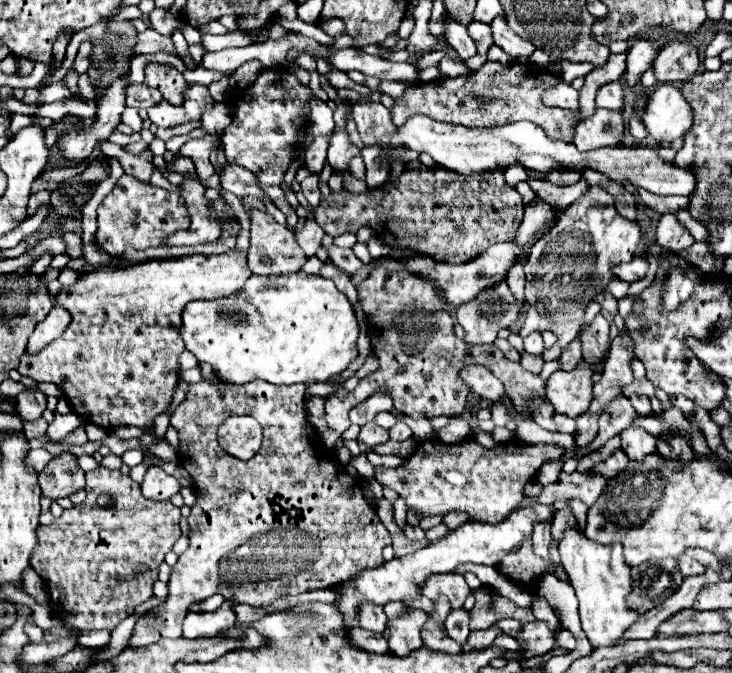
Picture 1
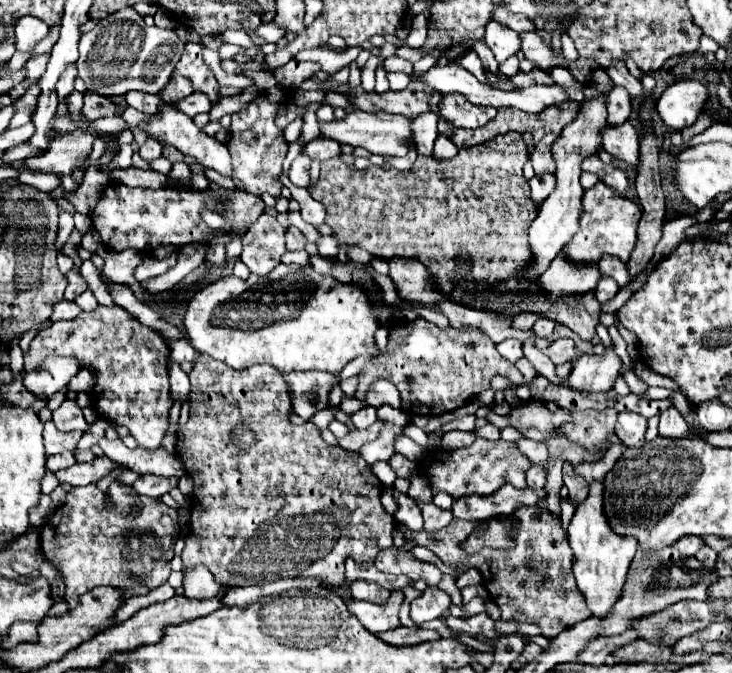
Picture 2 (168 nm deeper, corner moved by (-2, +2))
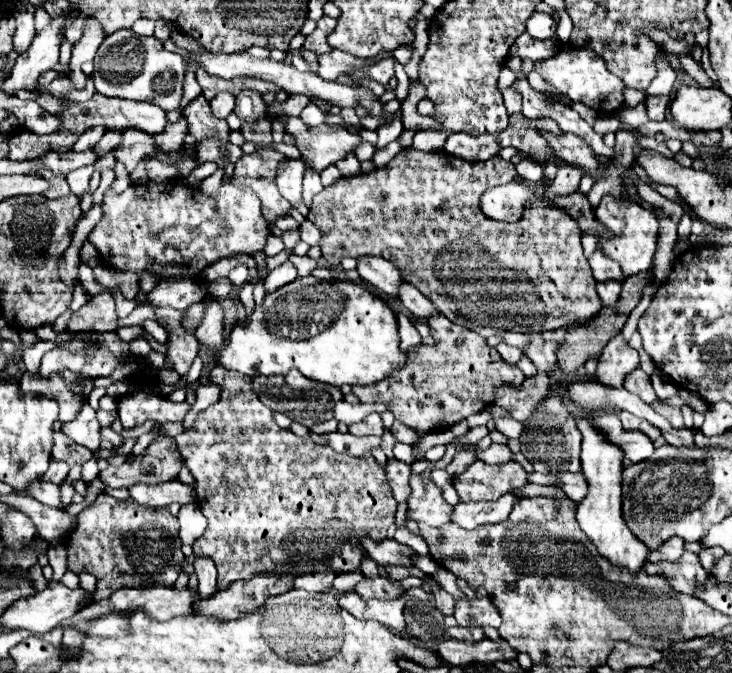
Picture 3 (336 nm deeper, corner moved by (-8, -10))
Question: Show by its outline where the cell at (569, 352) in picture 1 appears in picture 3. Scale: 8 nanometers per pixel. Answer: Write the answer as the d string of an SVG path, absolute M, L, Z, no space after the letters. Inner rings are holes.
M530 334L530 346L524 350L524 354L534 362L534 366L540 372L552 372L558 366L558 342L546 342L540 334Z

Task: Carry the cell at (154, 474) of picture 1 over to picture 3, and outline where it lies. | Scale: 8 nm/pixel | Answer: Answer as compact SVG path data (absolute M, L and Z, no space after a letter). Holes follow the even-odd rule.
M164 482L154 486L136 484L136 488L130 488L130 498L150 508L164 508L172 502L178 502L178 504L196 502L194 490L182 482Z

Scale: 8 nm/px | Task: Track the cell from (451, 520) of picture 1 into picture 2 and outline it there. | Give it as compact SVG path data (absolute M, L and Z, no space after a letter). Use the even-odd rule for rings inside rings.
M504 484L496 494L490 496L462 496L454 500L452 514L462 520L488 520L490 516L512 514L518 504L538 504L546 492L542 488L518 490L512 484Z

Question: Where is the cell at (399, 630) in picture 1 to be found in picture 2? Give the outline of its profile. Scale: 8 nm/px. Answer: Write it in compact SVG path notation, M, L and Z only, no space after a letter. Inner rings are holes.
M400 590L390 592L390 598L386 600L386 604L370 604L370 602L362 602L362 600L344 600L350 614L356 616L372 634L380 634L386 630L392 630L396 626L400 626L398 620L398 610L404 602L404 594Z

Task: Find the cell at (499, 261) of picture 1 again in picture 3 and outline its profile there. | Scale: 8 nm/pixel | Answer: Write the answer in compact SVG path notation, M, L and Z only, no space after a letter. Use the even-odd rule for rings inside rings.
M366 256L364 260L358 262L356 270L368 288L374 288L376 292L386 294L390 298L398 298L400 286L404 284L404 278L394 264L390 264L384 258Z

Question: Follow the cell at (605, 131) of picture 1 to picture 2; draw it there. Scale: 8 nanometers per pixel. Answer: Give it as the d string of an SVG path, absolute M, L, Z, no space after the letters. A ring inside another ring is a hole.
M632 122L620 126L606 126L602 130L602 148L612 154L618 162L628 164L628 178L634 184L640 164L640 132Z

